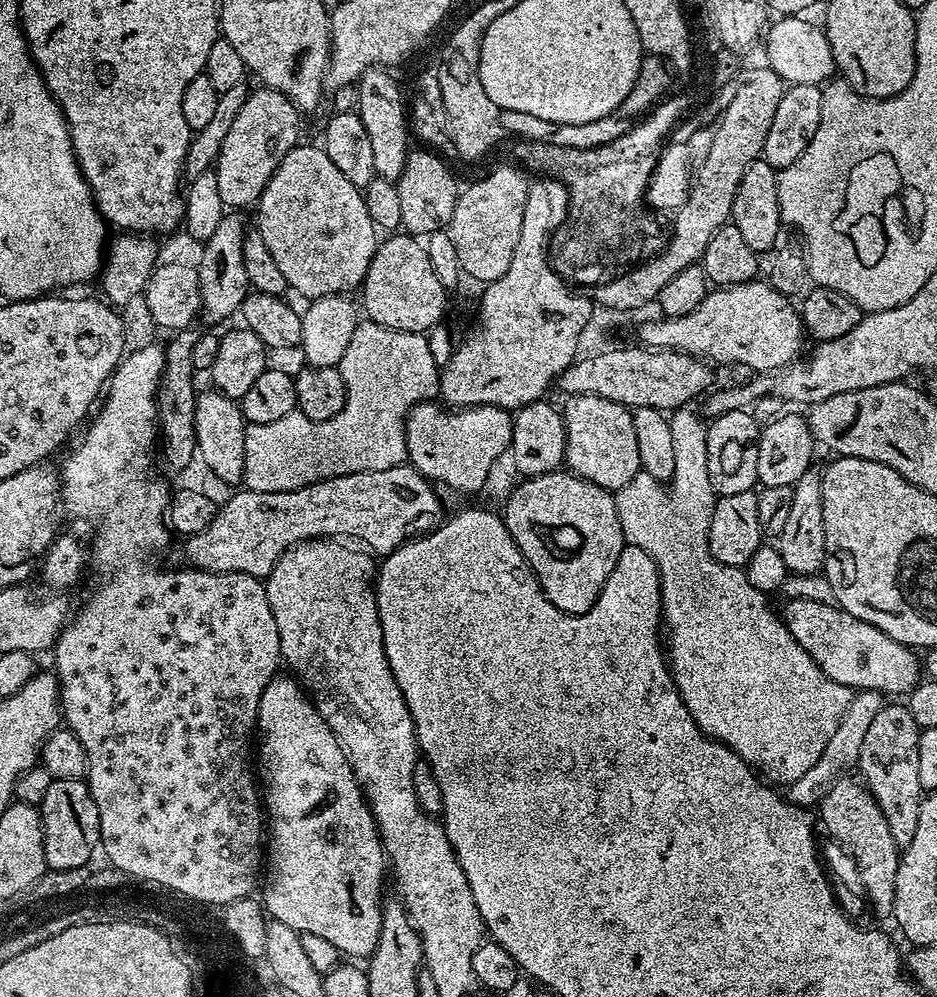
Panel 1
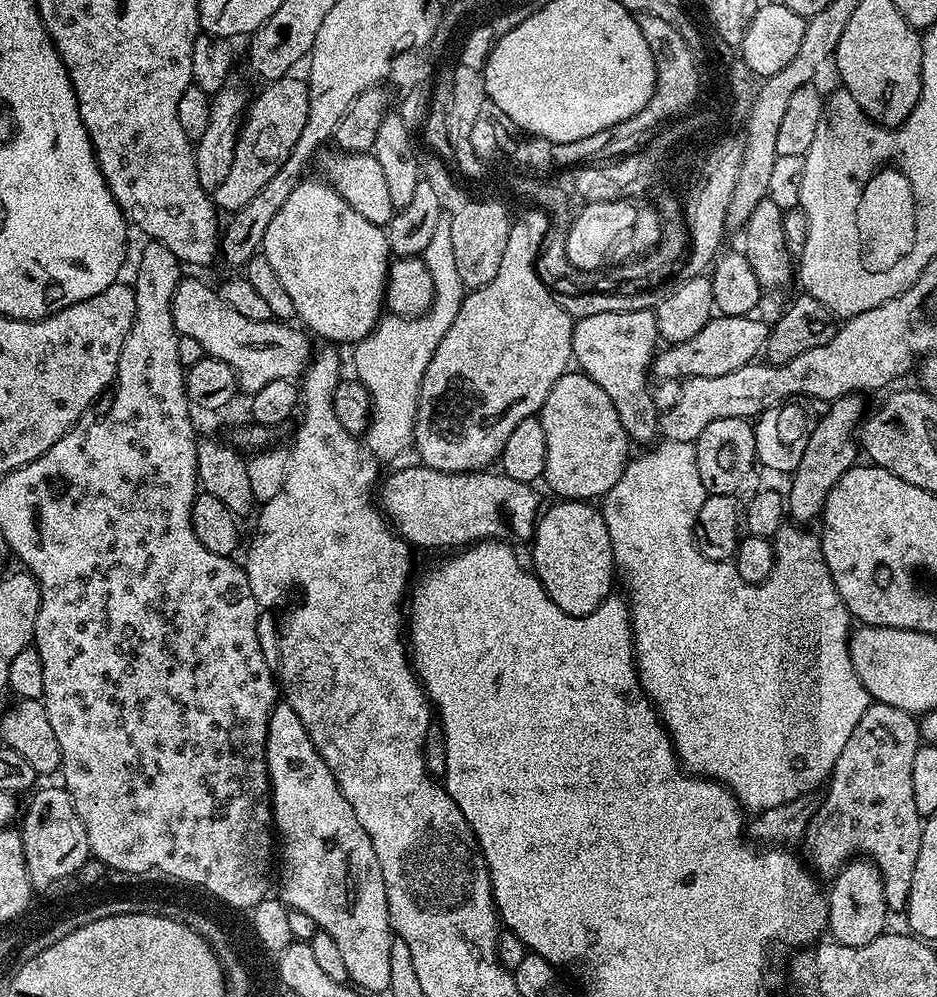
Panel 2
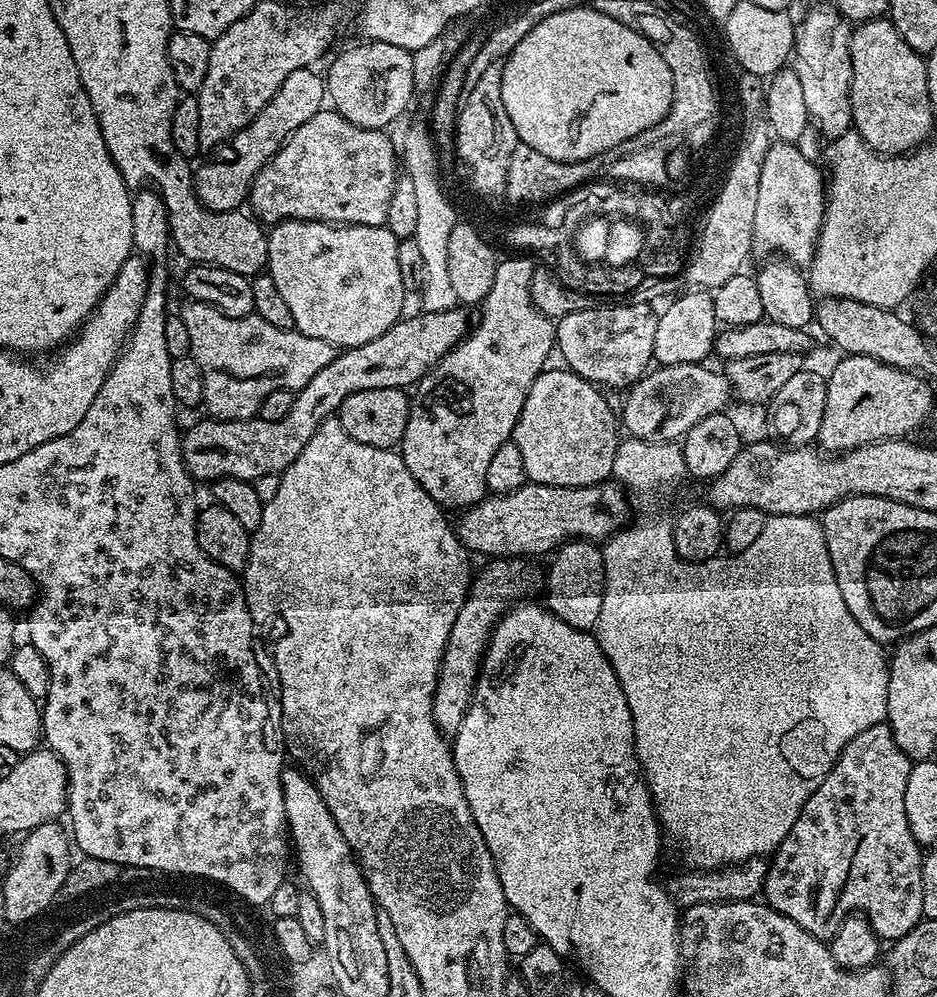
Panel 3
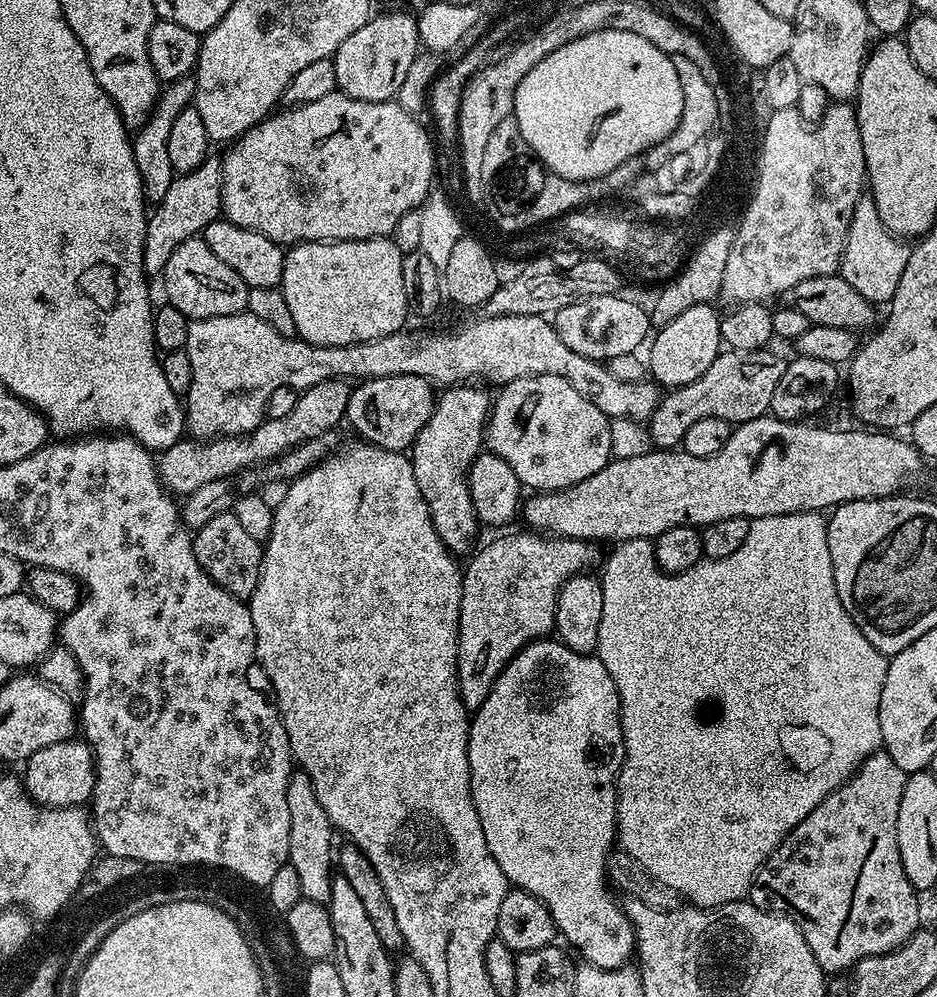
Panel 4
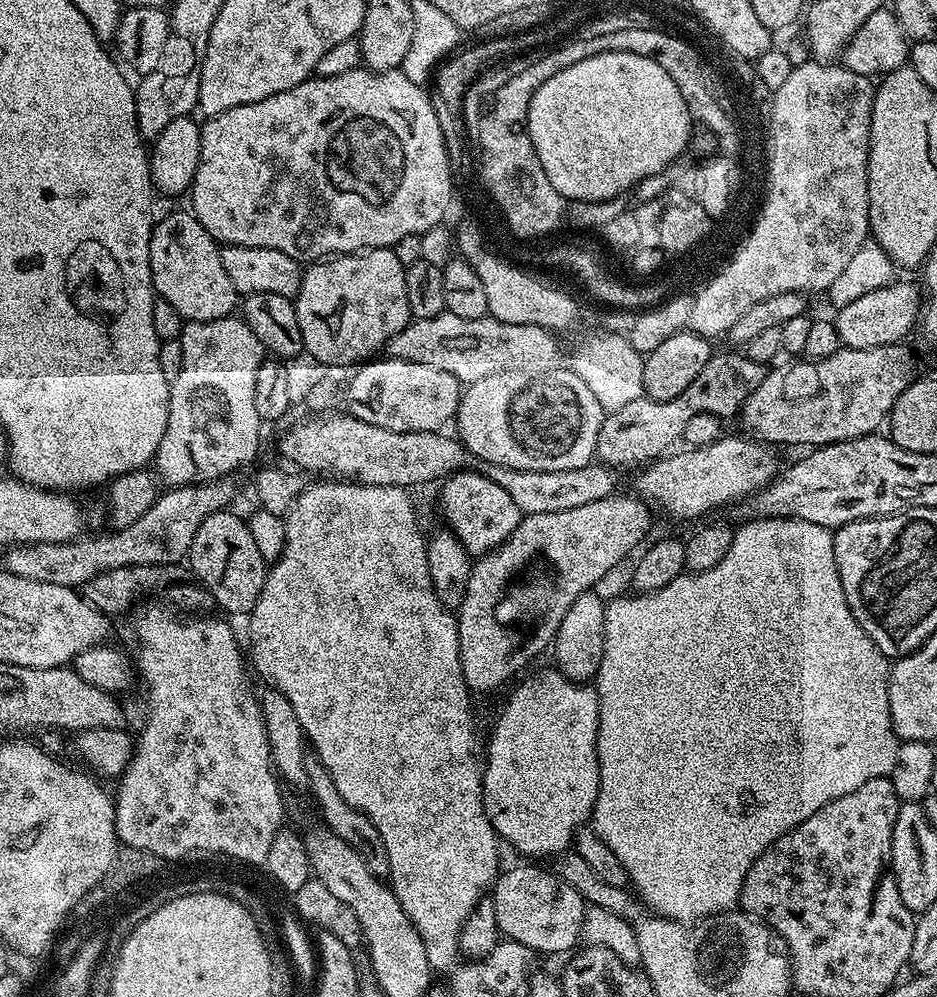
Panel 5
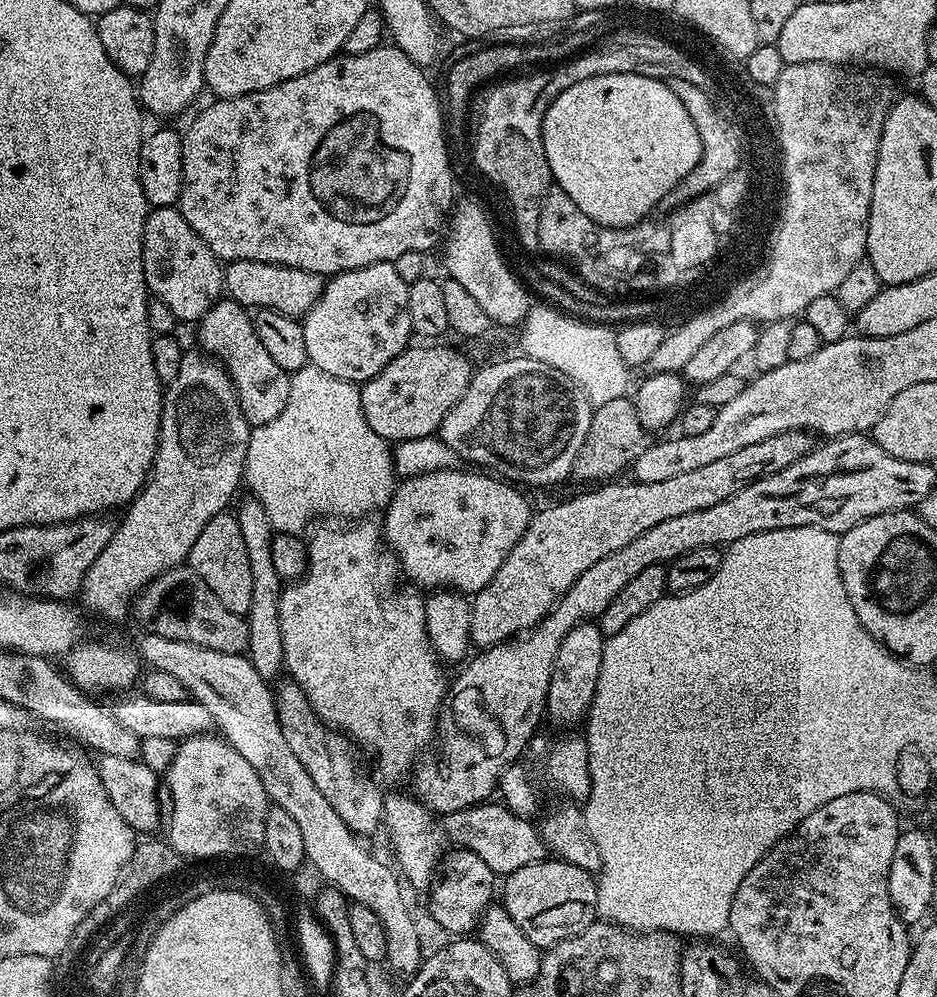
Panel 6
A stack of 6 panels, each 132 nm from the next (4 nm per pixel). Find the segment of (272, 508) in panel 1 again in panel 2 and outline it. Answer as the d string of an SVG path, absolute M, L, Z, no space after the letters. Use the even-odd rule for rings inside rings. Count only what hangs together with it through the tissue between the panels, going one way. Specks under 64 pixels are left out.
M415 467L387 473L378 484L379 507L388 523L411 545L463 550L481 540L507 541L508 532L513 541L531 541L542 511L533 485L514 482L499 470L439 472Z

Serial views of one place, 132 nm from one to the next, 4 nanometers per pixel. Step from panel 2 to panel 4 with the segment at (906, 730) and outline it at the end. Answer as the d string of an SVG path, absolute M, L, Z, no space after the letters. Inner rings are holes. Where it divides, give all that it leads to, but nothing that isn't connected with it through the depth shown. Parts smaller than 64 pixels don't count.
M877 750L872 755L866 757L860 764L860 769L856 775L850 777L842 786L838 786L798 826L792 828L792 833L785 838L784 843L777 846L766 858L766 862L756 872L752 880L752 889L748 891L747 899L754 906L767 908L770 912L779 912L782 916L789 916L802 930L802 938L806 938L806 946L810 946L810 954L818 962L818 966L826 974L842 974L847 970L856 967L856 964L862 958L867 956L881 956L887 952L892 952L895 948L900 948L903 944L911 940L913 934L921 927L920 924L920 900L918 889L906 878L906 870L902 870L902 854L898 854L898 805L902 802L902 790L906 786L908 776L890 758L888 753L883 750Z

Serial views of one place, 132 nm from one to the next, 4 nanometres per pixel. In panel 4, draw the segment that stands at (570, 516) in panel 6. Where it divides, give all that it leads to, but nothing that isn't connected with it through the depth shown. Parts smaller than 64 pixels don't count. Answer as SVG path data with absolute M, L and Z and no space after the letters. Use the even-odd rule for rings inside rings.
M535 530L523 531L513 536L500 536L490 541L484 549L481 547L467 561L468 568L466 564L462 572L464 581L460 603L460 633L456 639L456 682L460 685L460 699L469 710L482 706L498 674L516 652L521 652L534 640L545 639L555 629L556 603L562 586L571 576L587 573L591 569L588 567L596 560L595 543L575 540L569 536L541 534Z

